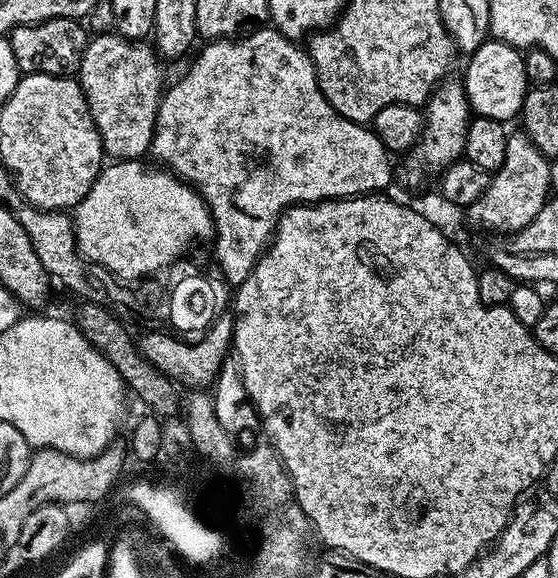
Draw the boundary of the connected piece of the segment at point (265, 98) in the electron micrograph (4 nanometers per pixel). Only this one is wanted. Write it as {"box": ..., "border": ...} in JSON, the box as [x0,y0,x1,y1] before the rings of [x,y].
{"box":[151,26,395,286],"border":[[[261,26],[250,32],[253,32],[250,36],[208,41],[204,45],[206,48],[194,58],[193,65],[182,74],[181,80],[164,89],[161,104],[157,108],[157,121],[151,145],[151,156],[157,159],[154,161],[185,181],[204,198],[213,219],[215,233],[211,249],[213,248],[214,254],[217,255],[217,264],[221,267],[220,275],[230,286],[242,284],[251,274],[257,259],[269,247],[273,231],[277,228],[277,220],[285,209],[292,208],[294,204],[315,204],[322,200],[343,200],[354,196],[381,194],[386,191],[385,187],[395,180],[395,164],[394,161],[389,161],[391,153],[383,146],[372,127],[343,118],[333,109],[331,102],[323,98],[308,51],[300,43],[288,40],[282,32],[272,26]]]}

